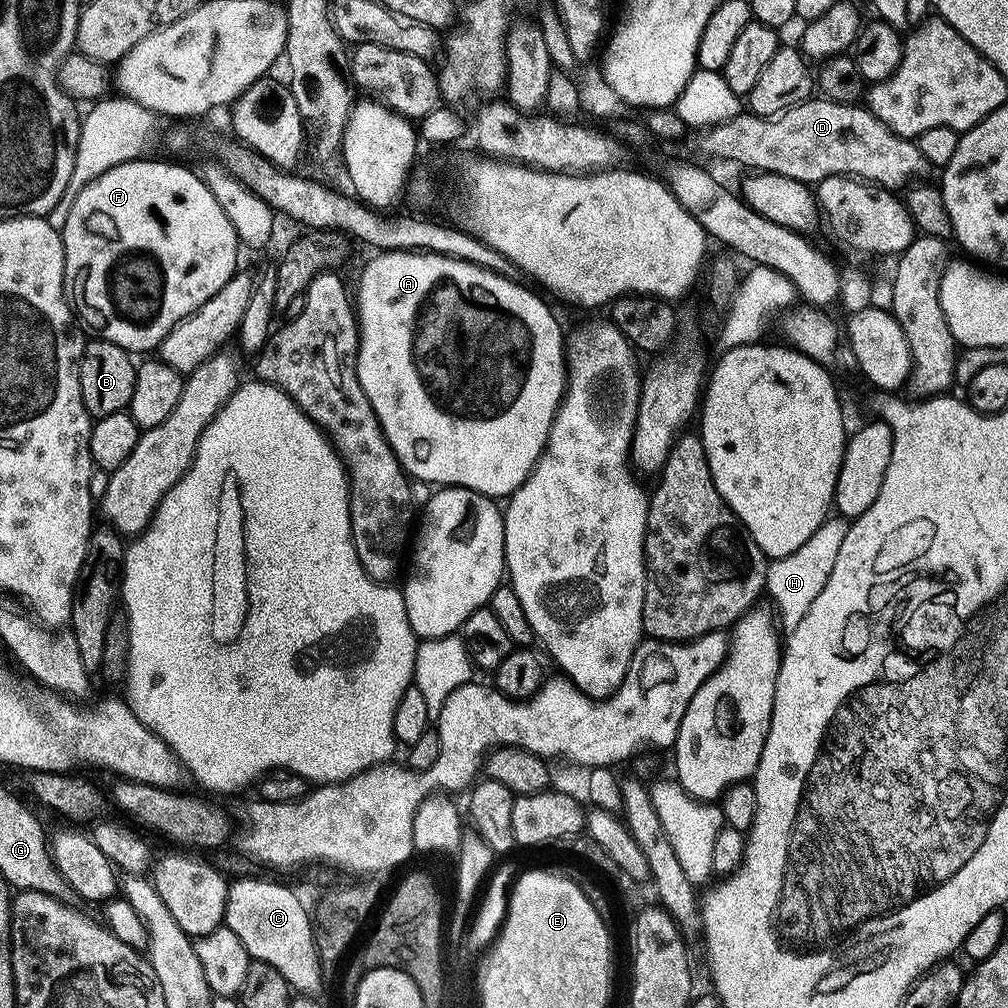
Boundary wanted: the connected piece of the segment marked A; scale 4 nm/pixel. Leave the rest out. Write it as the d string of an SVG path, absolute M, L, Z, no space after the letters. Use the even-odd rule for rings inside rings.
M381 251L374 256L376 257L365 266L364 273L360 276L360 290L357 293L355 291L354 294L354 311L358 317L358 327L360 330L360 353L356 356L356 369L358 370L358 382L362 382L366 398L370 402L370 406L374 410L374 414L386 434L386 438L392 441L392 449L399 458L400 465L404 467L409 477L415 478L417 481L423 482L428 486L436 484L432 486L472 488L475 492L481 492L482 495L493 498L507 498L511 496L513 492L518 490L518 486L522 486L522 482L526 482L526 478L532 472L532 467L536 465L538 458L544 453L544 444L548 441L548 431L552 425L552 419L556 416L556 412L560 408L560 401L564 398L564 389L566 387L566 336L565 333L560 333L560 324L556 321L555 314L544 305L543 298L545 299L545 297L543 295L540 295L541 297L535 296L530 289L523 288L520 282L500 276L480 265L459 260L458 257L444 256L442 253L427 251Z

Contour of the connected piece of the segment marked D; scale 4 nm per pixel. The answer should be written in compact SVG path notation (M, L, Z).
M809 98L795 104L793 108L787 108L779 116L735 116L721 124L712 125L701 136L704 137L700 140L700 152L704 156L741 164L748 168L744 170L751 170L753 173L777 172L780 176L794 178L809 186L815 186L831 176L855 176L878 184L881 188L904 190L917 178L927 177L924 175L930 172L930 165L926 158L922 158L922 150L918 150L915 139L894 134L894 130L874 118L867 106L859 103L840 104L825 98Z

